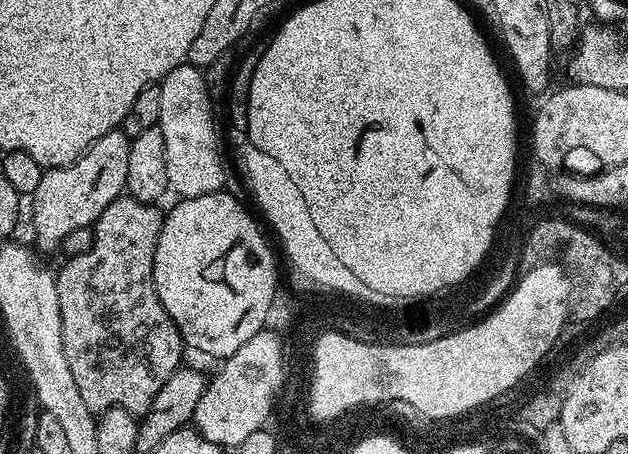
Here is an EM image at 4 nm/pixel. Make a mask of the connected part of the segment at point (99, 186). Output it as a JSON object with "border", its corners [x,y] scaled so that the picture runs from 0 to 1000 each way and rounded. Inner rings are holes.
{"border":[[[197,284],[178,286],[164,297],[123,357],[110,366],[88,366],[67,381],[62,414],[56,414],[49,432],[61,553],[89,553],[113,511],[146,498],[182,441],[194,434],[202,396],[207,311],[207,297]]]}

